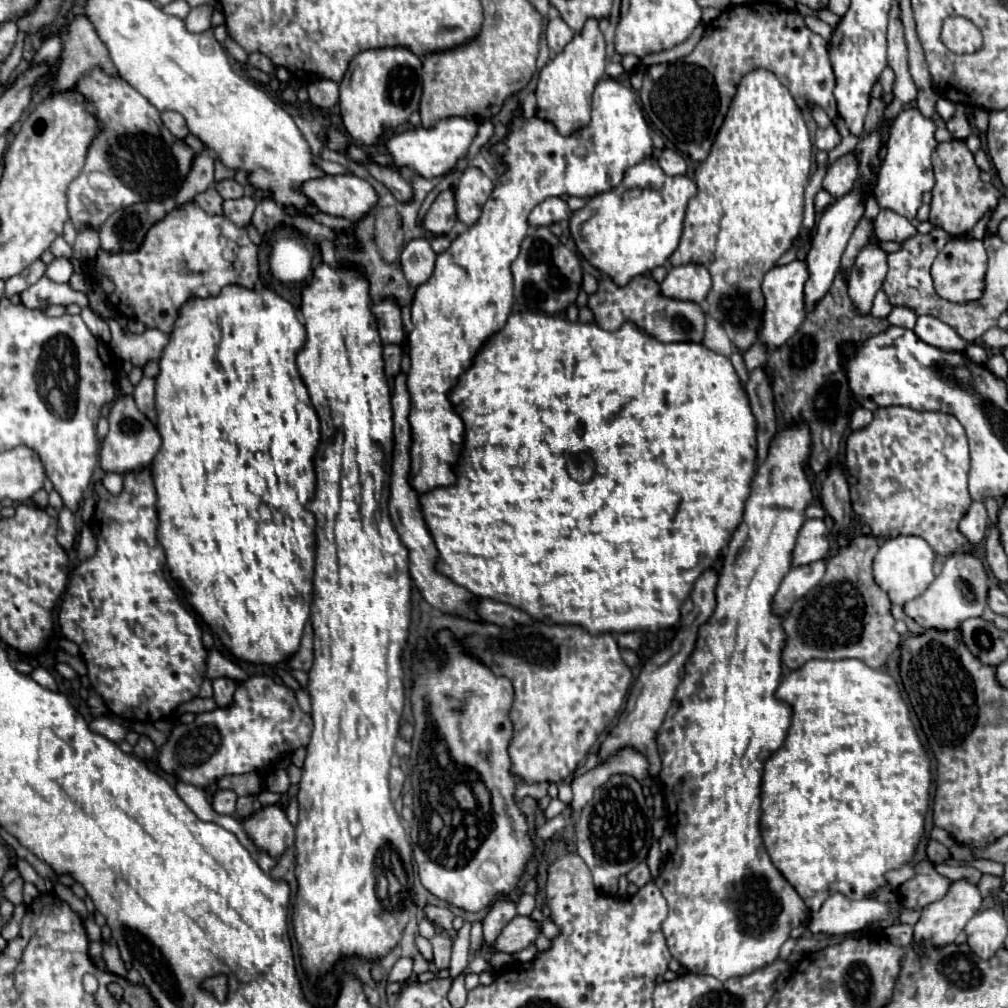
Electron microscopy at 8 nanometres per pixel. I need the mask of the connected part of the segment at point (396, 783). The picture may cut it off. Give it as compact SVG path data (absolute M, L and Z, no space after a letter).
M391 768L391 772L389 772L389 788L391 788L391 800L395 800L397 796L401 796L403 782L405 782L405 774L401 772L401 768Z

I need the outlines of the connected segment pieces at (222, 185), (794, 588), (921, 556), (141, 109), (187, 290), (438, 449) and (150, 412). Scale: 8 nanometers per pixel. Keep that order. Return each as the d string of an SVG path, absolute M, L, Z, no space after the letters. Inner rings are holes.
M233 178L217 182L217 184L215 184L215 188L217 188L217 192L221 192L221 196L223 196L225 200L231 200L231 198L235 200L235 198L241 198L241 196L245 196L245 194L247 194L245 186L237 184Z
M825 560L791 568L791 572L783 578L779 592L775 596L775 604L773 604L775 612L787 614L799 596L805 596L805 592L809 592L819 584L823 574L825 574Z
M897 536L891 540L885 540L873 560L873 576L877 584L887 592L889 600L893 604L907 604L909 600L923 594L929 584L933 582L933 564L935 564L935 552L933 548L921 538L921 536Z
M99 68L87 72L75 88L85 96L89 112L103 122L101 132L87 152L85 168L67 190L69 218L75 224L75 230L79 232L91 226L99 232L101 224L119 208L127 208L137 202L165 202L167 198L175 198L181 182L191 170L195 152L163 126L159 110L125 80L111 78ZM91 172L109 176L111 188L107 188L107 182L89 184Z
M185 204L181 208L171 210L165 220L157 222L153 228L149 228L143 246L137 252L97 252L97 260L93 262L95 268L89 268L89 272L101 282L109 304L113 310L125 318L141 320L147 328L157 328L163 334L171 334L175 320L179 318L181 306L197 296L197 298L209 298L217 296L221 288L229 284L237 284L243 288L255 288L255 282L259 278L259 266L257 266L257 246L249 240L247 230L235 226L225 216L209 216L207 212L201 212L197 204Z
M603 78L595 86L593 92L593 108L591 121L585 128L587 132L577 132L563 138L553 124L531 118L523 120L521 114L511 124L507 136L507 152L503 154L505 160L505 174L501 176L501 184L493 190L487 204L483 206L483 214L477 224L467 228L467 232L459 234L447 252L441 252L435 262L435 270L431 278L415 290L415 298L411 304L411 320L413 332L408 334L410 369L407 373L407 387L411 394L411 472L409 484L417 494L431 492L441 486L451 486L457 478L455 466L459 462L459 454L465 440L465 424L461 416L453 410L449 400L449 392L459 382L459 376L465 374L475 354L483 348L483 344L497 334L513 309L514 285L511 276L511 262L517 258L521 240L527 236L527 216L529 212L549 196L579 196L579 198L593 198L601 192L615 188L623 172L629 166L639 164L641 160L651 156L653 142L649 136L649 126L643 118L643 112L637 104L637 96L632 88L614 78Z
M143 376L141 382L135 386L133 390L133 398L139 406L139 410L151 420L157 420L157 412L155 412L155 378Z

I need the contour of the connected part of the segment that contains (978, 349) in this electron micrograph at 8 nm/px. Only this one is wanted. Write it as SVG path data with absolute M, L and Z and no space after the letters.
M969 344L965 348L965 354L977 364L985 364L989 360L989 350L983 344Z

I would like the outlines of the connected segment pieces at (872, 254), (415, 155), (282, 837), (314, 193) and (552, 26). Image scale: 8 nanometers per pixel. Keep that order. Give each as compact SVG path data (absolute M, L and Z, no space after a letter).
M869 242L857 254L849 274L849 296L861 312L871 310L871 302L887 276L887 252L879 242Z
M445 118L437 122L435 128L413 128L401 134L395 134L387 142L387 150L397 160L397 164L405 164L413 168L417 174L423 178L433 178L433 176L445 176L447 172L457 168L457 162L467 156L467 150L471 142L477 136L477 124L467 120L467 118Z
M265 806L243 822L249 838L269 856L279 858L295 842L295 828L281 806Z
M353 174L309 180L301 190L321 212L355 222L363 220L379 200L375 188L367 180Z
M553 18L549 20L549 26L547 26L547 42L549 42L549 48L559 54L573 38L573 30L561 20L561 18Z

